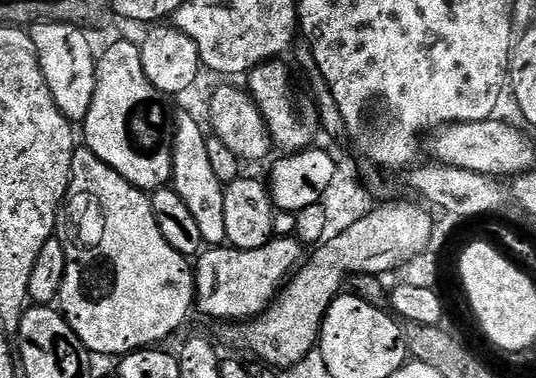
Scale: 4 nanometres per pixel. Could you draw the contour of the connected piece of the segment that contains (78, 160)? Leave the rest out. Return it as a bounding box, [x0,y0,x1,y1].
[55,146,195,358]

